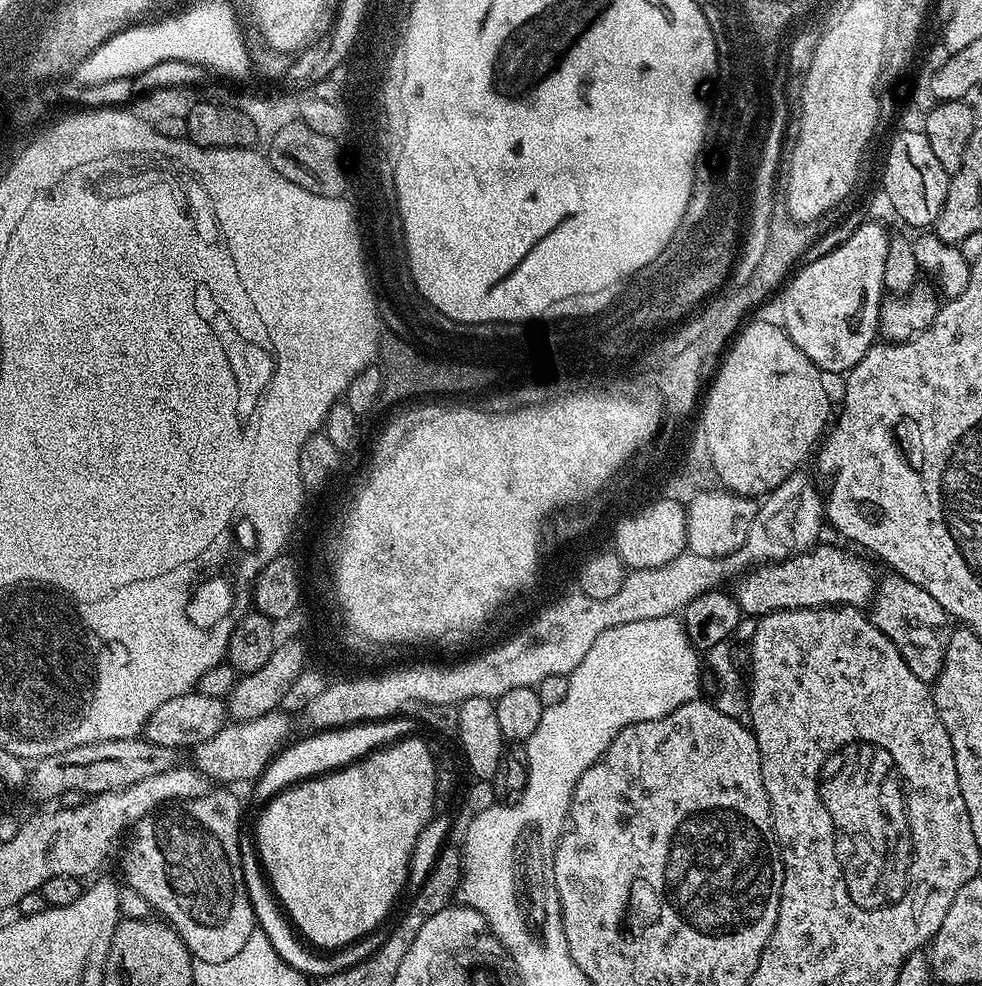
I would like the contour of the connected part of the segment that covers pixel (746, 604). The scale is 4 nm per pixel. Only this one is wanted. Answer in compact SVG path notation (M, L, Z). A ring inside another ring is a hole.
M817 543L815 548L788 560L778 560L775 564L761 564L754 567L735 581L734 595L740 603L741 613L745 617L759 618L776 612L780 608L830 608L833 606L847 606L849 608L863 609L871 605L873 596L876 595L878 572L875 572L863 555L855 551L847 552L844 548L835 548L832 544Z

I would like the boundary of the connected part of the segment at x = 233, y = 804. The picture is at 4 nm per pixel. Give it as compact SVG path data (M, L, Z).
M209 790L202 798L178 800L171 804L165 804L164 807L158 808L150 814L146 814L146 818L142 818L137 824L133 824L127 833L126 839L123 841L123 844L125 843L124 853L120 856L120 868L124 871L123 883L127 887L136 890L149 903L151 911L163 917L170 927L178 933L193 957L202 962L226 962L226 958L234 958L234 954L238 954L238 950L242 950L242 946L246 946L250 934L257 931L258 928L256 915L254 914L252 903L246 890L244 871L242 870L242 858L240 857L242 851L242 845L240 845L240 800L232 793L235 791L220 791L224 792Z

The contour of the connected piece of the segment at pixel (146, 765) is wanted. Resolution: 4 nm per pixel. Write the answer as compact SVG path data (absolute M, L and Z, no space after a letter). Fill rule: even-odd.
M134 736L94 742L35 761L26 784L44 800L64 796L67 792L85 792L83 795L91 798L99 792L122 792L134 786L134 782L142 782L142 778L150 778L175 768L178 764L176 756L177 749L154 745L144 738Z

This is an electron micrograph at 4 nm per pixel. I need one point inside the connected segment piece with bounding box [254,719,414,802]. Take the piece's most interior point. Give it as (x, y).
(325, 751)

